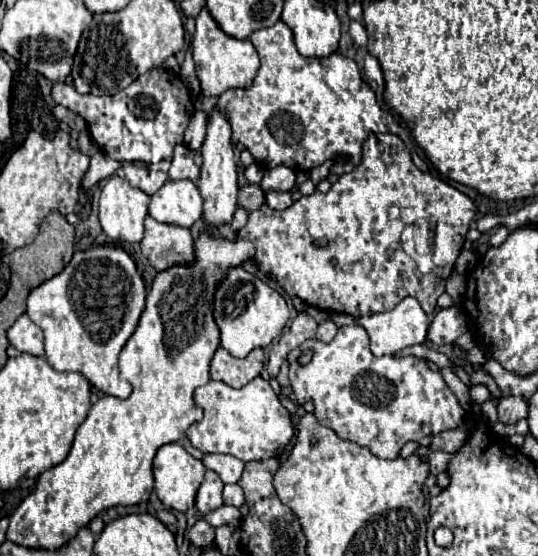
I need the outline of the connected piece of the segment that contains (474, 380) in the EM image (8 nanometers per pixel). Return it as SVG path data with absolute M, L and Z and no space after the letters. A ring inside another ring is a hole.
M476 369L470 375L472 385L485 385L491 392L491 397L497 398L500 396L500 390L494 379L482 369Z

